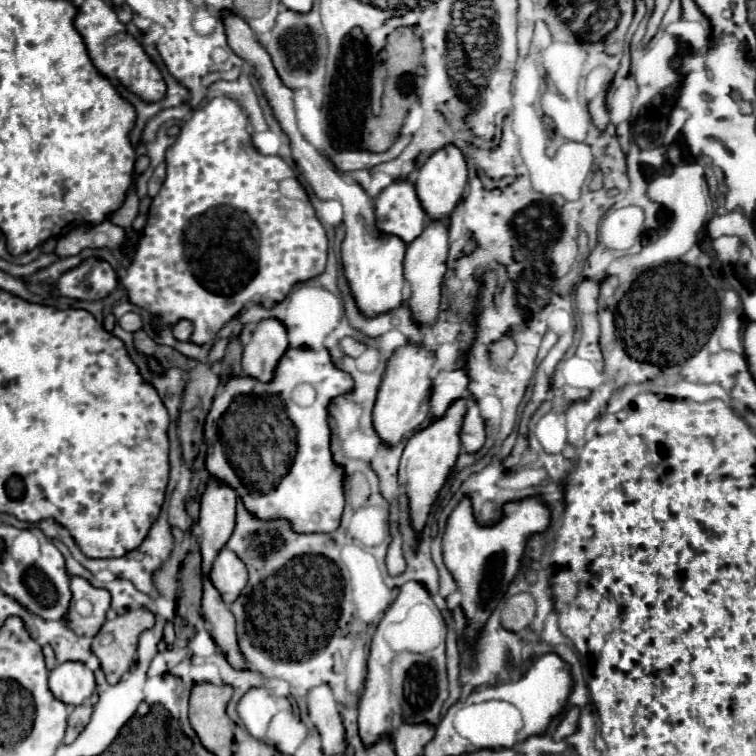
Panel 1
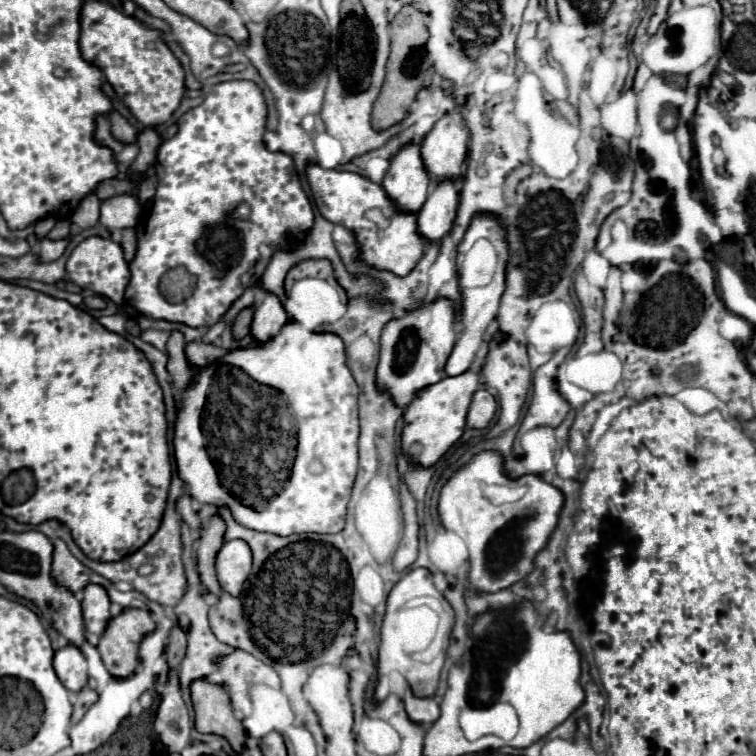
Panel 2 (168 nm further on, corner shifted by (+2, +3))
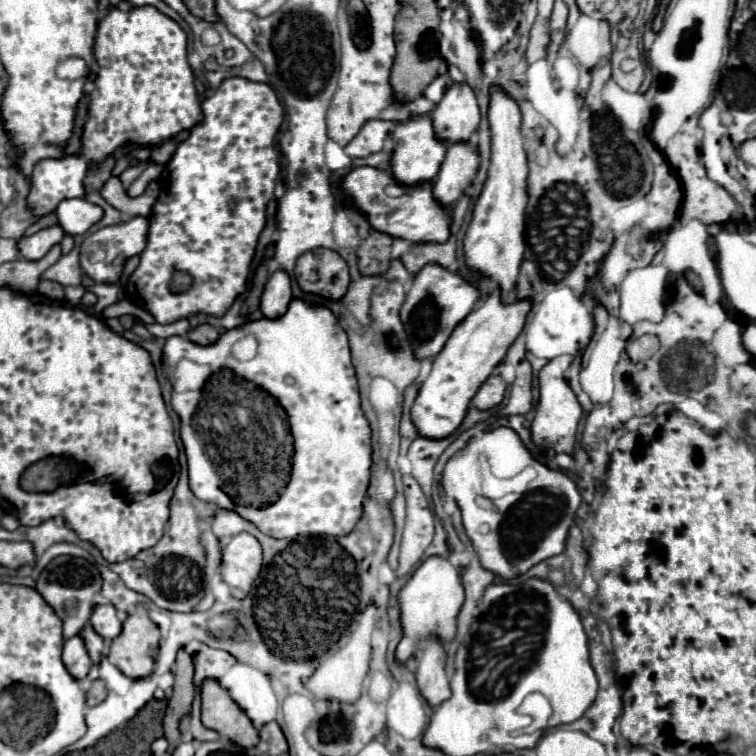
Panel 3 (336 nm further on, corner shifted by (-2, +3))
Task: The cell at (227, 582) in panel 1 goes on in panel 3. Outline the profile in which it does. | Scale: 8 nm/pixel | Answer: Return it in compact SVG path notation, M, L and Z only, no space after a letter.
M247 532L231 538L223 548L223 580L229 584L235 598L245 598L259 576L263 554L259 540Z

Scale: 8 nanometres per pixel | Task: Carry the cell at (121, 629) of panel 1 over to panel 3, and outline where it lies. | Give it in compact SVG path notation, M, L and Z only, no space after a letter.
M137 606L133 614L123 622L123 632L111 642L111 652L109 652L109 662L115 664L125 676L129 678L145 678L151 674L155 660L149 656L149 650L159 642L159 628L149 620L147 610L143 606Z

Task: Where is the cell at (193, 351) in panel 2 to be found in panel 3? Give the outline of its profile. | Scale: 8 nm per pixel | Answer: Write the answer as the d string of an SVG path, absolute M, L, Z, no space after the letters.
M201 324L201 326L197 326L197 328L191 328L189 332L187 332L187 338L191 340L191 342L197 342L197 344L211 344L211 342L215 342L217 340L217 336L219 336L219 332L211 326L211 324Z

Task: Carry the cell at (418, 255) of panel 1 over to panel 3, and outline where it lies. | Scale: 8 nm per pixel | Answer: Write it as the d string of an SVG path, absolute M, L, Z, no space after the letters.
M453 142L447 148L441 170L433 182L433 194L443 206L453 206L455 200L473 182L479 168L479 152L469 142Z

